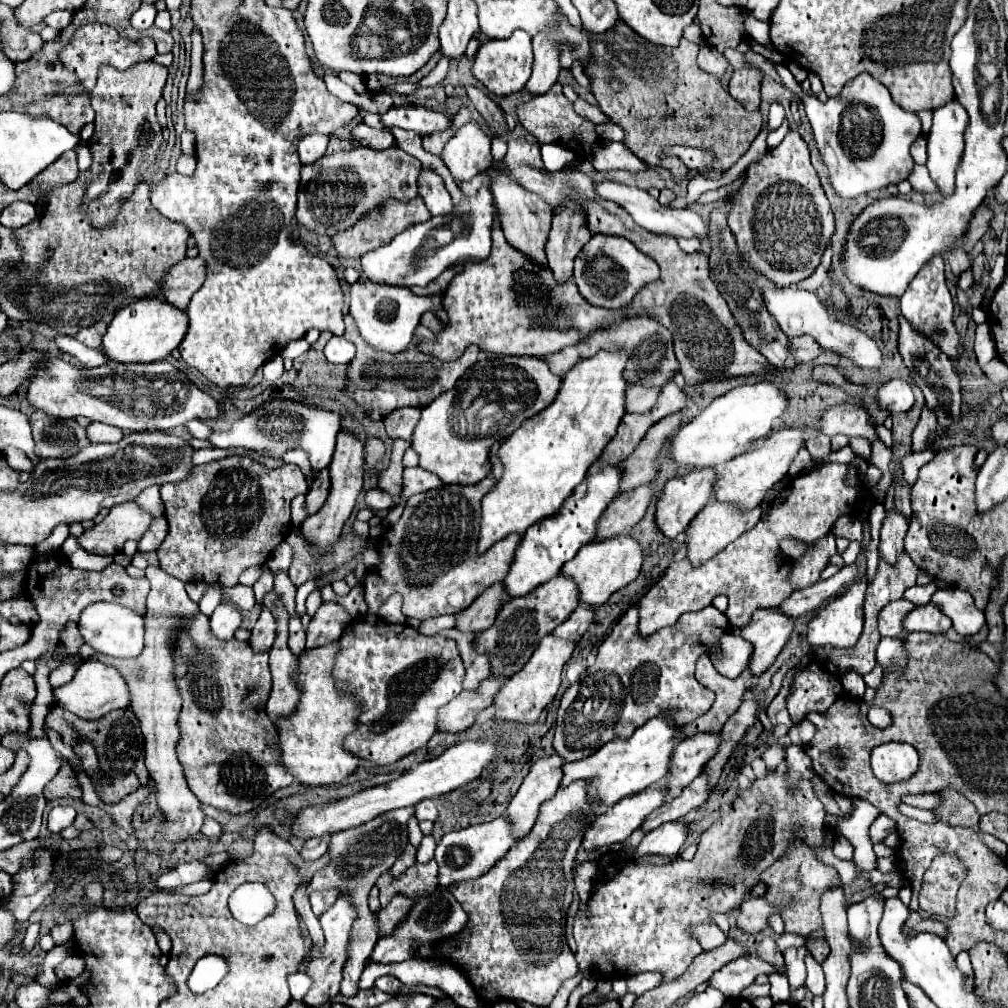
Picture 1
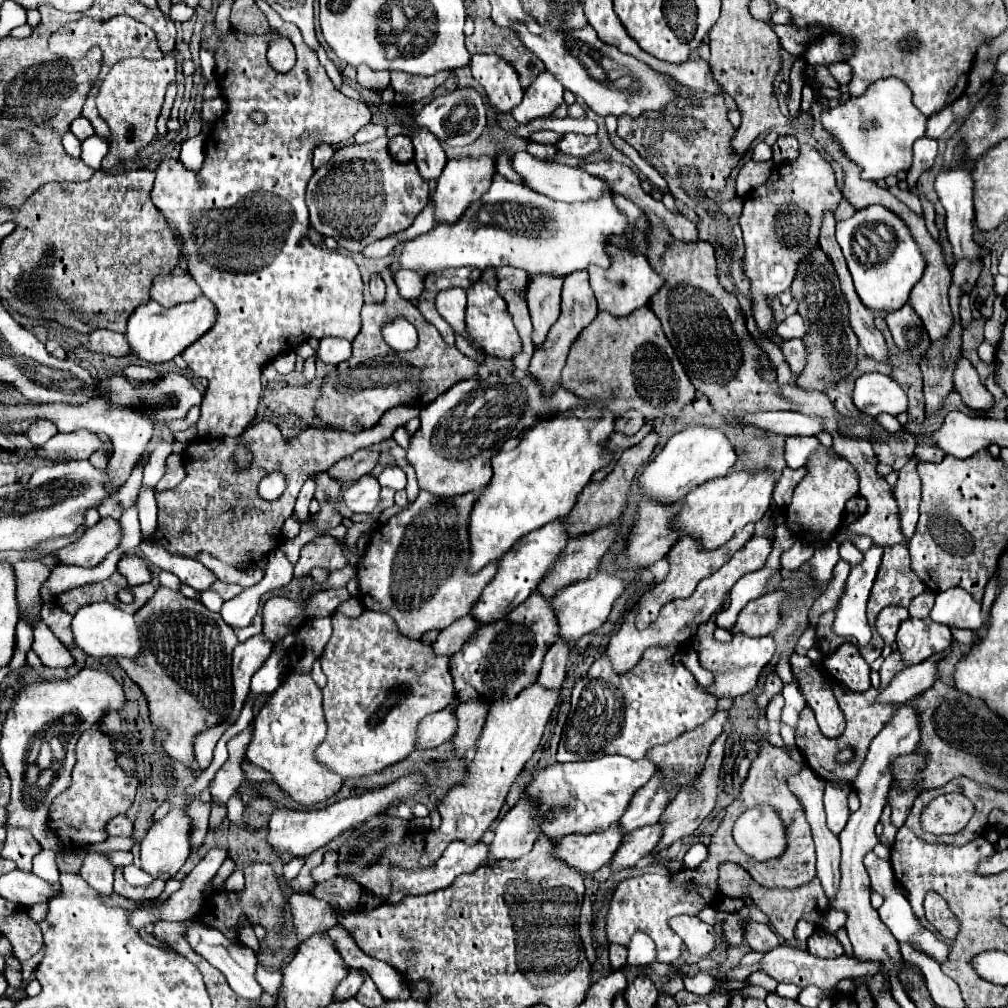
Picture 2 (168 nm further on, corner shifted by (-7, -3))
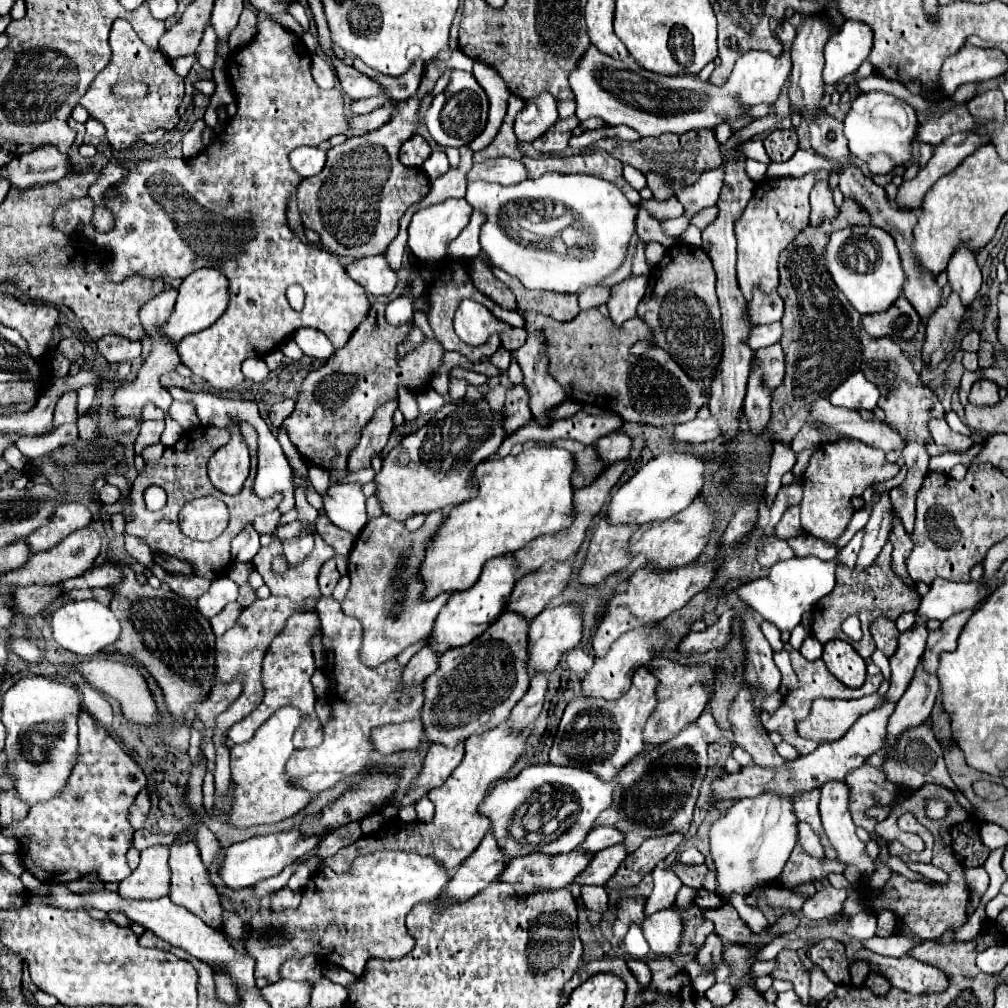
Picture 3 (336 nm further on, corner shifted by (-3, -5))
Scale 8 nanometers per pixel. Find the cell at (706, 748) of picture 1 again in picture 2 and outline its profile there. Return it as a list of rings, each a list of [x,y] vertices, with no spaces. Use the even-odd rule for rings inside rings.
[[[662,773],[654,775],[644,789],[636,791],[636,797],[632,797],[628,811],[624,817],[620,817],[618,825],[624,829],[624,833],[630,833],[644,825],[656,825],[660,819],[660,813],[666,809],[666,795],[664,789],[658,789],[662,785]]]

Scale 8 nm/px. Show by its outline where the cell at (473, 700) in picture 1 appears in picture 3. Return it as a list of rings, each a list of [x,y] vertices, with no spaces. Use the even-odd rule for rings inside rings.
[[[406,721],[398,725],[386,725],[372,733],[374,747],[380,753],[418,751],[424,737],[424,725],[420,721]]]

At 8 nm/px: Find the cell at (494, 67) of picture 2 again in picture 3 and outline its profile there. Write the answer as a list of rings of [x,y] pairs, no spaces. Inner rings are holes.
[[[480,61],[474,63],[472,75],[474,75],[476,81],[480,83],[480,87],[486,91],[488,101],[490,101],[486,129],[482,131],[482,135],[478,135],[478,137],[468,145],[472,151],[480,151],[480,149],[488,147],[488,145],[494,141],[496,133],[498,133],[498,129],[500,129],[500,125],[502,125],[502,119],[504,119],[504,115],[506,115],[510,91],[508,91],[508,87],[506,87],[504,79],[500,79],[500,75],[496,73],[496,69],[492,69],[492,67],[488,67],[488,65],[480,63]]]

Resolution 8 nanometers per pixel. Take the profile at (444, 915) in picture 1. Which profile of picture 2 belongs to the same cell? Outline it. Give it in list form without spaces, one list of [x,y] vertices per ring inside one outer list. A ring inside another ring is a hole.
[[[350,969],[348,977],[344,981],[340,981],[340,985],[334,991],[334,1001],[346,1001],[350,997],[354,997],[358,993],[358,989],[362,987],[364,981],[364,973],[362,969]]]

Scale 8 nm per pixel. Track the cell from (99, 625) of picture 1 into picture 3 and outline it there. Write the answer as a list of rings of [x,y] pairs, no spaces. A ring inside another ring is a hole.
[[[86,599],[86,601],[72,601],[72,603],[62,603],[52,609],[52,633],[54,639],[68,651],[80,655],[80,657],[90,657],[102,651],[104,647],[116,643],[120,635],[120,623],[116,615],[112,613],[110,607]]]

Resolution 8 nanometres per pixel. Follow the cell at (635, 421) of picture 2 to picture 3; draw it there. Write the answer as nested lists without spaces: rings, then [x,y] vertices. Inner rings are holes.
[[[612,431],[596,441],[596,449],[598,449],[598,455],[610,465],[614,461],[624,459],[630,453],[632,439],[624,431]]]

